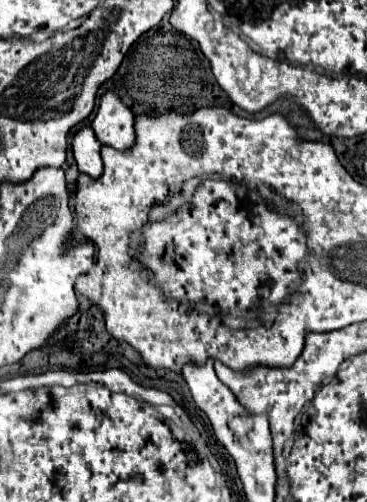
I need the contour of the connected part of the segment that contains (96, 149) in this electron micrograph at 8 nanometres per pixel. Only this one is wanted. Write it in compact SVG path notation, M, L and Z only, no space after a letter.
M82 126L72 138L72 150L80 172L96 178L102 174L102 158L100 158L100 142L90 126Z

